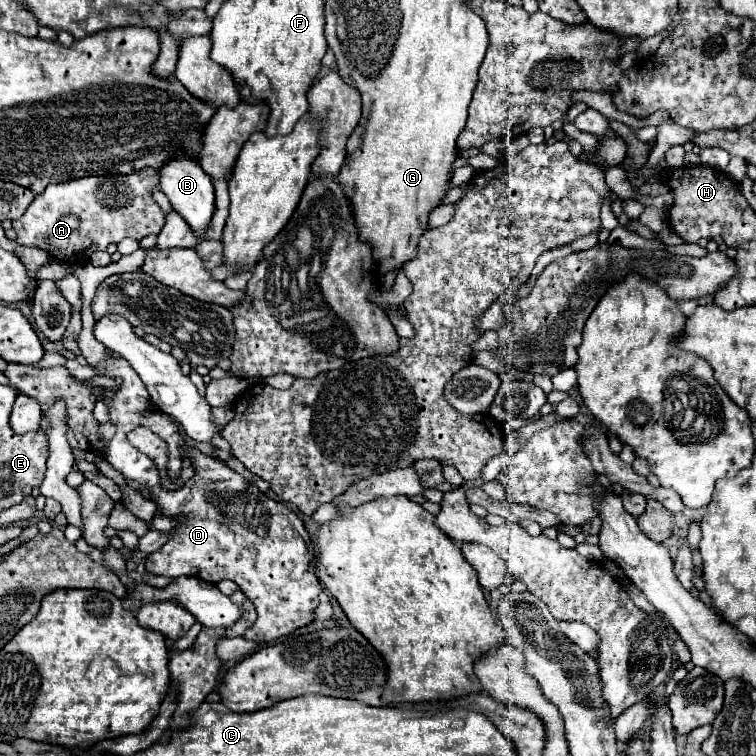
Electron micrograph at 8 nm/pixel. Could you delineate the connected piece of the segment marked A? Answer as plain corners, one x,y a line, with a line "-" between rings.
142,168
132,174
104,174
50,184
26,208
24,216
12,222
18,244
46,250
54,260
80,266
90,260
96,250
106,250
108,244
118,244
124,238
142,240
148,234
158,234
164,226
164,212
154,202
152,192
158,188
158,172

